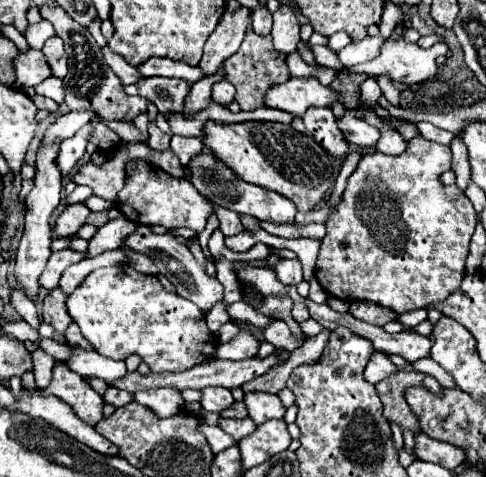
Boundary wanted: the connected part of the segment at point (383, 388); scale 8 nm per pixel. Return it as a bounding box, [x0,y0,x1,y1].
[376,368,442,434]

